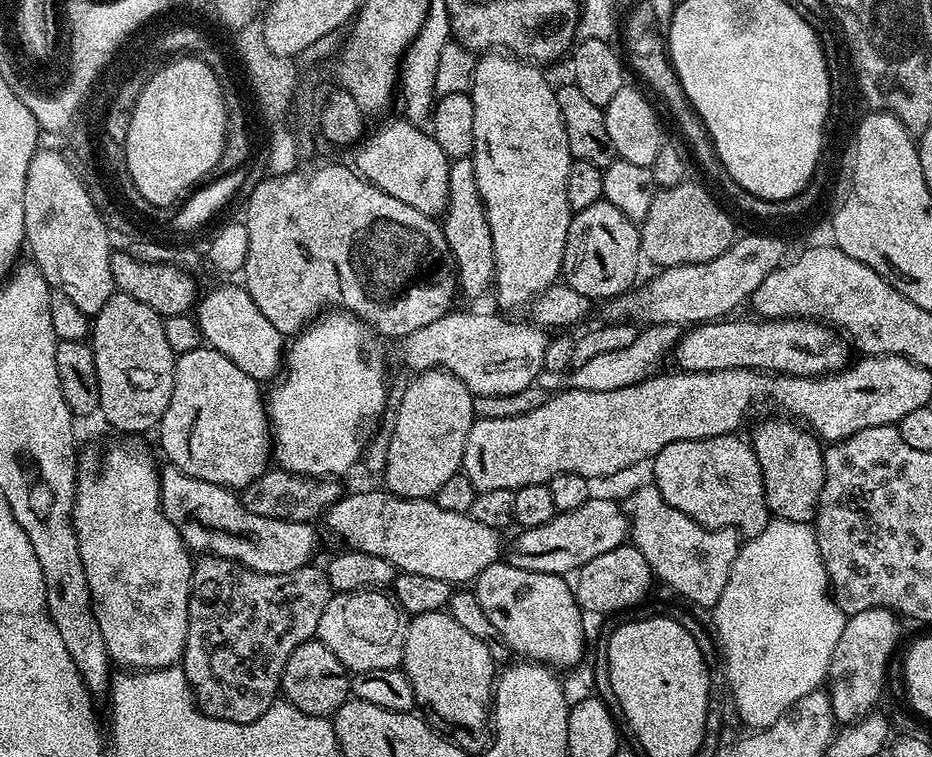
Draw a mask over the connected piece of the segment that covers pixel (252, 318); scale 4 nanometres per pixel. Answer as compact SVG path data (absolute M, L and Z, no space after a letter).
M220 284L217 288L210 289L205 296L203 293L199 297L194 315L200 326L201 337L206 341L207 347L230 358L230 362L234 362L234 366L238 366L238 370L242 370L250 378L257 382L268 379L271 381L281 371L282 361L286 356L285 337L274 330L274 326L270 326L266 319L266 314L262 314L262 310L254 306L248 289L236 284Z

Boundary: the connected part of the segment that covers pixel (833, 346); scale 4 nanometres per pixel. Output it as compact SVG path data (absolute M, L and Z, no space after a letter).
M721 318L689 327L674 349L675 367L681 372L754 368L782 376L826 376L849 363L849 341L837 329L819 320L732 319L736 318Z

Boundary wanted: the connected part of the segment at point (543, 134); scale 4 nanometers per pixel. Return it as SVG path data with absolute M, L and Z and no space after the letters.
M484 54L475 61L472 76L470 95L474 102L474 146L472 147L471 162L476 171L478 182L478 194L484 203L484 213L490 226L490 238L494 246L494 262L496 263L496 275L494 277L494 292L496 288L496 300L504 308L520 308L531 305L540 293L545 292L551 284L561 279L564 266L564 251L566 250L566 234L573 218L573 211L566 198L566 174L570 174L570 166L573 159L566 142L566 130L562 122L562 110L558 110L558 98L556 88L548 85L544 77L543 67L529 62L527 59L515 60L512 54Z

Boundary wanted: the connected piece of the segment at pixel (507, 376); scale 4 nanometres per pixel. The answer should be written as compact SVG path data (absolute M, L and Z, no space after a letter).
M447 312L438 322L422 326L399 341L400 352L404 355L404 364L412 368L413 373L429 372L432 368L443 368L444 371L457 376L476 396L496 396L518 394L519 391L537 383L544 371L546 346L549 337L545 329L531 323L511 324L500 316L491 316L488 312Z

